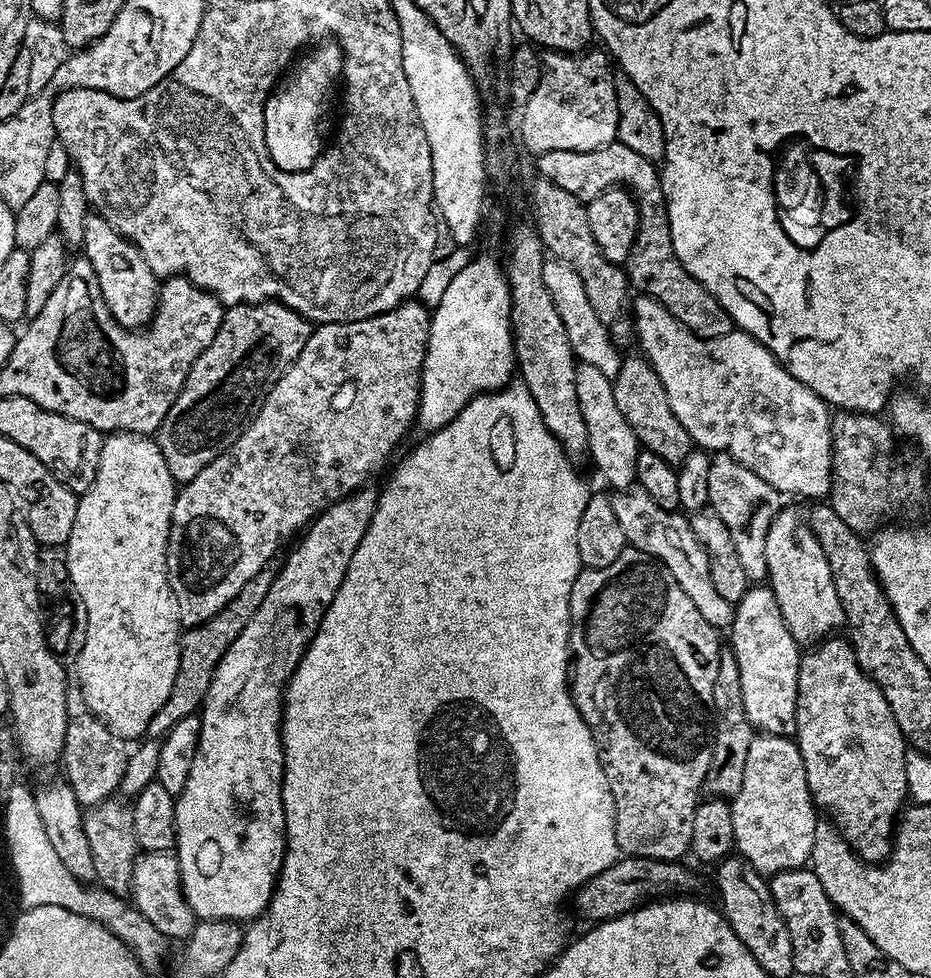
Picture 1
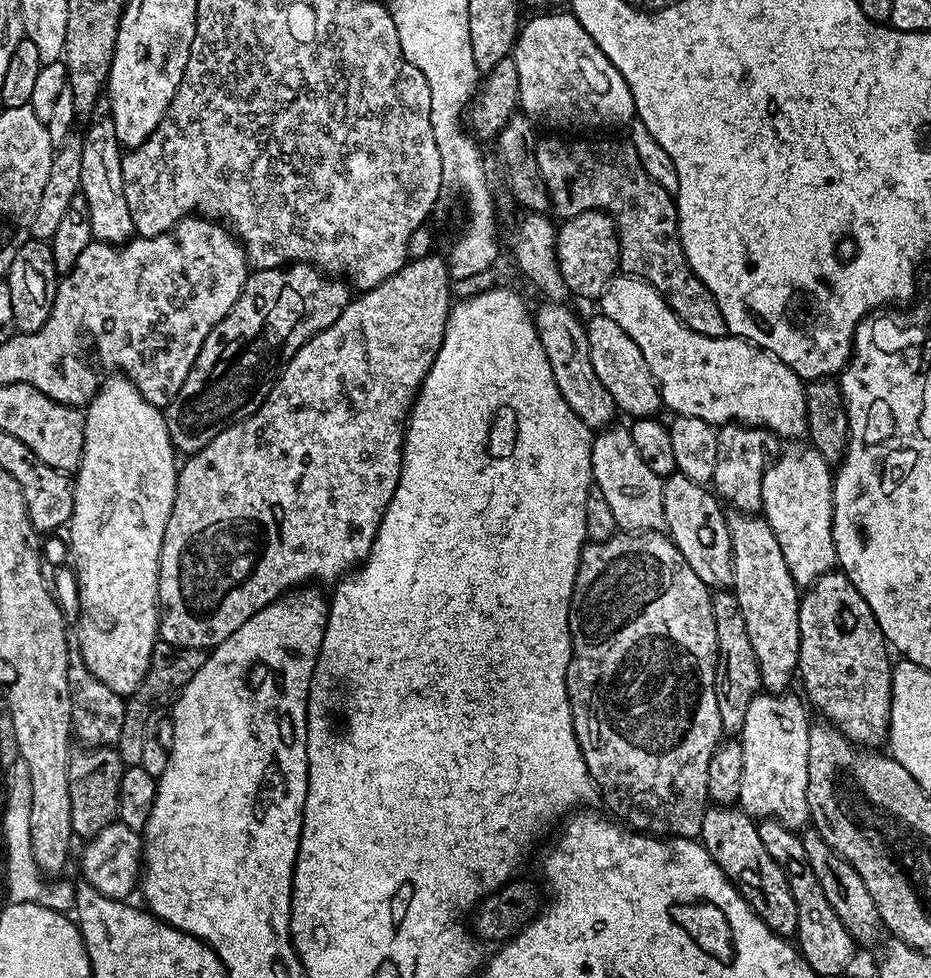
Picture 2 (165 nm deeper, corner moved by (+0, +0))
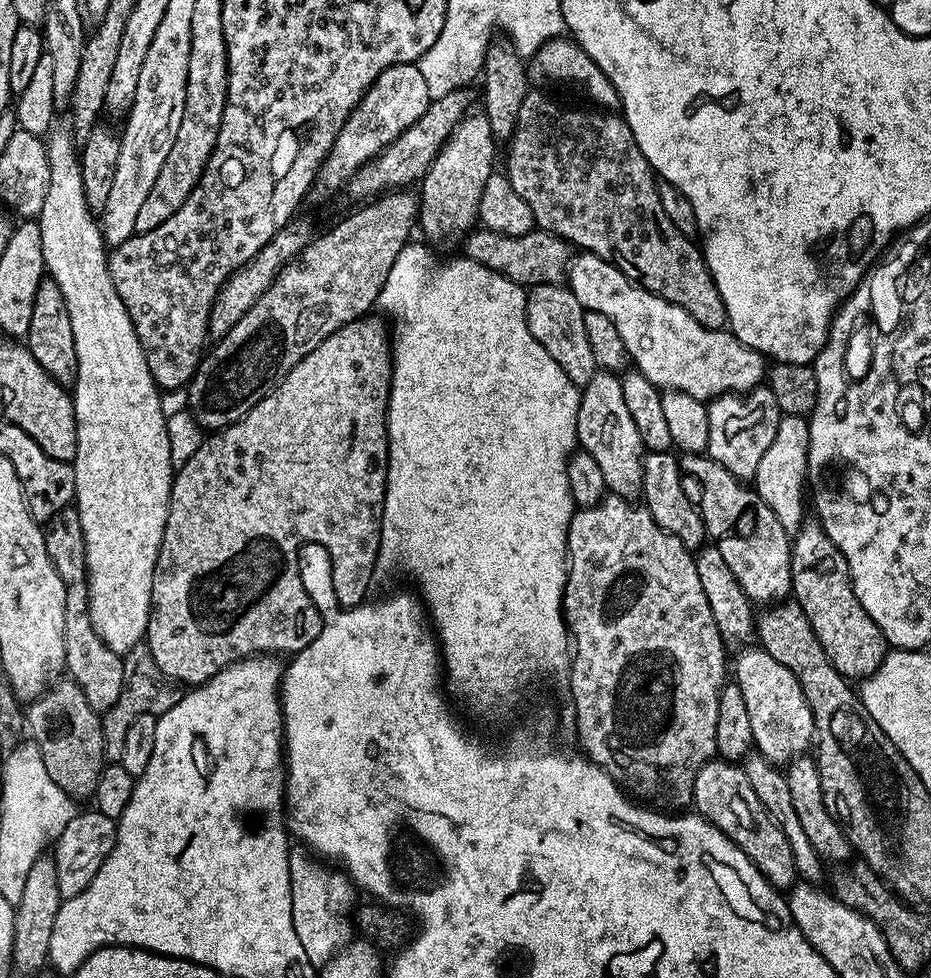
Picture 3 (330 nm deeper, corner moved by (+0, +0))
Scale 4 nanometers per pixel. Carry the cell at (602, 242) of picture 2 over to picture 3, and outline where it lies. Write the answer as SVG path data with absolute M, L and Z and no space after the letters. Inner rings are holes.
M486 227L473 230L464 237L463 255L475 264L486 266L521 286L537 284L564 284L574 259L573 245L549 232L533 230L521 236L507 236Z

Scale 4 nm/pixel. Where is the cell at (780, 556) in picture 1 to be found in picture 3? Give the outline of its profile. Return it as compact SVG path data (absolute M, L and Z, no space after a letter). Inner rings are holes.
M781 415L778 434L774 434L774 442L770 442L770 450L762 458L758 466L758 474L754 487L762 502L774 510L774 518L782 522L782 526L789 534L800 531L801 524L806 519L804 513L804 479L810 473L808 462L808 443L810 430L808 420L802 416Z

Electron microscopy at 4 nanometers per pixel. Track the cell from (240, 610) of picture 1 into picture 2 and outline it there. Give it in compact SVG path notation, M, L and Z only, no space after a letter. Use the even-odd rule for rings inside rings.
M157 642L152 651L152 661L148 667L146 678L138 686L138 690L127 697L122 718L122 734L114 745L126 766L139 766L142 762L142 750L146 748L148 737L148 719L156 712L159 704L171 705L176 697L184 691L184 687L202 670L208 660L209 653L203 648L175 648L163 642Z

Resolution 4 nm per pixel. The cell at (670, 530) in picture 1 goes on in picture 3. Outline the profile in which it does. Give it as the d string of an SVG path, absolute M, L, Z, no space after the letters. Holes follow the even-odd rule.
M598 370L590 382L583 385L578 406L579 447L590 454L602 466L602 475L606 478L609 493L614 496L636 498L644 487L644 457L646 449L642 438L638 438L638 429L634 427L634 418L622 398L621 377L612 372Z

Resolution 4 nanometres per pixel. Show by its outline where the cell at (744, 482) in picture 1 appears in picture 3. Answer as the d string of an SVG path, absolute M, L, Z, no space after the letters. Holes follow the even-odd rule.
M761 386L743 394L718 396L708 404L710 418L710 442L707 455L714 462L726 466L730 474L745 482L755 481L758 466L766 450L770 450L770 442L774 442L774 434L778 434L782 413L774 398L771 388Z

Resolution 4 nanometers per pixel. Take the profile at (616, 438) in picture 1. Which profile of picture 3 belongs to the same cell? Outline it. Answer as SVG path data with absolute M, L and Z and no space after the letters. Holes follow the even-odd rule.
M537 284L527 293L526 318L530 334L566 370L566 378L578 386L586 385L598 371L594 362L594 350L590 350L590 338L586 338L585 308L574 298L572 289L564 284Z

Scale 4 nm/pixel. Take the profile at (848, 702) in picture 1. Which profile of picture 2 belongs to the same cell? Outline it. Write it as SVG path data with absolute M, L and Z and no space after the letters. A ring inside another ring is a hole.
M833 570L822 574L801 595L798 610L800 631L800 662L798 680L804 683L803 695L813 709L821 712L823 719L837 728L845 738L861 746L880 746L888 739L892 713L892 670L894 660L888 657L890 645L862 594L850 582L845 572Z

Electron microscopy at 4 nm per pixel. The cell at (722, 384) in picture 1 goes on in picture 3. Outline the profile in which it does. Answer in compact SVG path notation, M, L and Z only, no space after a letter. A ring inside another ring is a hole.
M584 252L573 259L568 269L566 284L585 310L606 314L606 318L610 318L610 322L618 326L618 334L622 334L622 342L635 371L641 372L657 388L685 392L690 394L690 398L711 402L718 396L743 394L761 387L766 376L766 360L760 353L753 348L747 348L731 331L704 328L698 322L694 322L694 318L690 318L686 310L682 310L682 306L672 304L666 298L628 280L626 274L622 274L610 262L598 258L592 252Z

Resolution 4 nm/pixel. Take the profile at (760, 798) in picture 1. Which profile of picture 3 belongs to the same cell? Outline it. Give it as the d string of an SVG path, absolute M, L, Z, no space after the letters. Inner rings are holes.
M748 646L736 660L736 676L734 682L742 690L742 699L746 702L746 711L750 713L750 730L755 751L765 756L777 766L787 765L797 757L805 755L813 747L814 733L816 731L813 720L812 707L806 702L802 686L782 662L774 662L770 654L760 646Z

